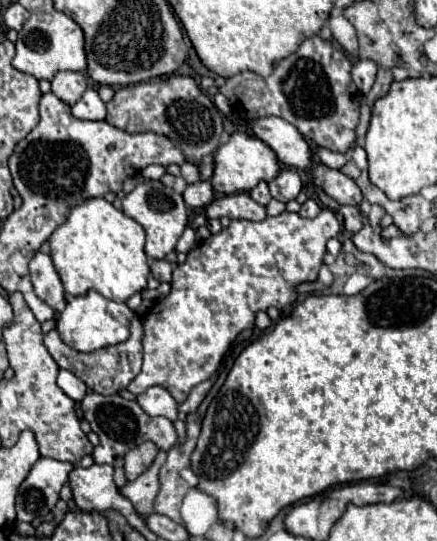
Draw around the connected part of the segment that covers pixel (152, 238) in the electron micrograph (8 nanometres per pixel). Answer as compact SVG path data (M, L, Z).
M145 180L137 184L137 188L123 198L123 212L145 228L145 254L157 260L165 258L169 252L175 250L179 236L187 228L187 206L183 202L183 196L163 186L159 180Z

